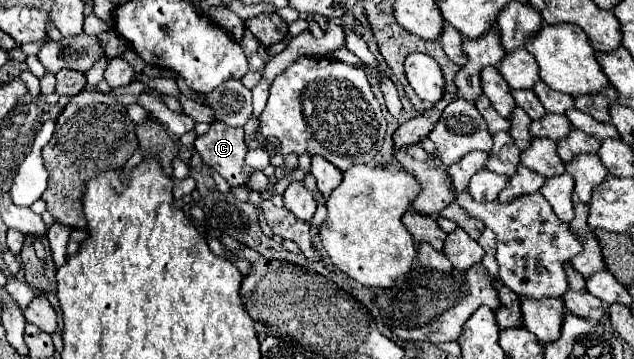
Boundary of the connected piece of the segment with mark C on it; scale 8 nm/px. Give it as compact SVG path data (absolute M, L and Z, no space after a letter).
M214 121L207 134L197 136L195 150L201 160L217 170L231 186L243 186L253 174L253 168L245 164L247 146L244 138L243 128Z

